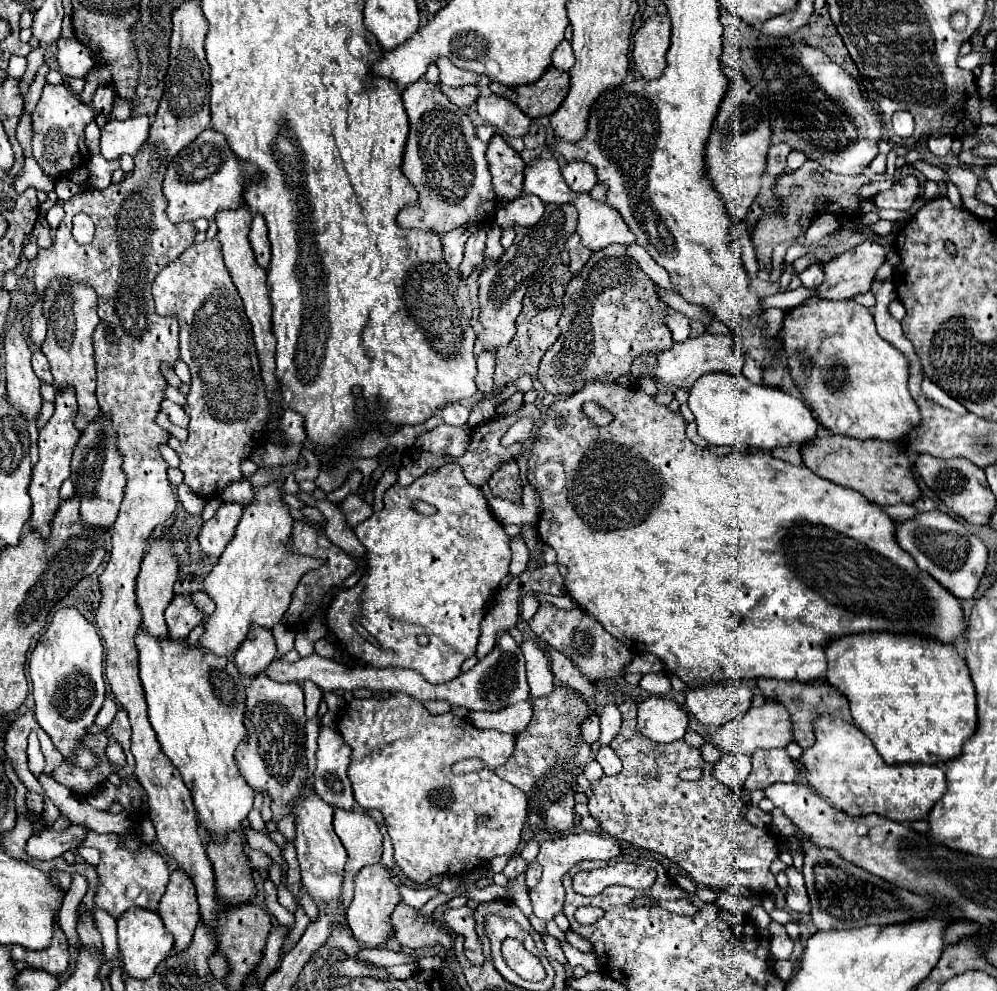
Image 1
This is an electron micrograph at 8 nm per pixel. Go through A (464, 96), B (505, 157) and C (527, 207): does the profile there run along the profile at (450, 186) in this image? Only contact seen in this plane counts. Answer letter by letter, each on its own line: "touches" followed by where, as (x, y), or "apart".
A: touches (449, 99)
B: touches (490, 175)
C: touches (495, 213)

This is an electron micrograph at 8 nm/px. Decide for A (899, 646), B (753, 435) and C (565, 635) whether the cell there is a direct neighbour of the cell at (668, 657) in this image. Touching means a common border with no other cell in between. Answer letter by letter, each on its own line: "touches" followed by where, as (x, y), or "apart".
A: touches (878, 631)
B: touches (759, 450)
C: touches (605, 629)

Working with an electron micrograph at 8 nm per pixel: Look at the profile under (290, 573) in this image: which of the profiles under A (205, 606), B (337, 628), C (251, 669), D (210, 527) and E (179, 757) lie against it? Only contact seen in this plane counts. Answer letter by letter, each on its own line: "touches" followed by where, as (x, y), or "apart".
A: touches (213, 602)
B: apart
C: touches (247, 634)
D: touches (234, 532)
E: touches (213, 652)

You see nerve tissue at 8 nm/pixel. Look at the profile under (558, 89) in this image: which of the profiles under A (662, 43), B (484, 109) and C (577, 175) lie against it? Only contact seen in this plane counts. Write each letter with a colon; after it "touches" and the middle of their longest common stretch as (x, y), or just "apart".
A: apart
B: touches (513, 104)
C: apart

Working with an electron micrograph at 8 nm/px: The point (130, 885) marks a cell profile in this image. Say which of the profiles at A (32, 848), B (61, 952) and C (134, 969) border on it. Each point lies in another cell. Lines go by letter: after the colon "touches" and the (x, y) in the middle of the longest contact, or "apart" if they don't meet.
A: touches (85, 837)
B: apart
C: touches (135, 907)

